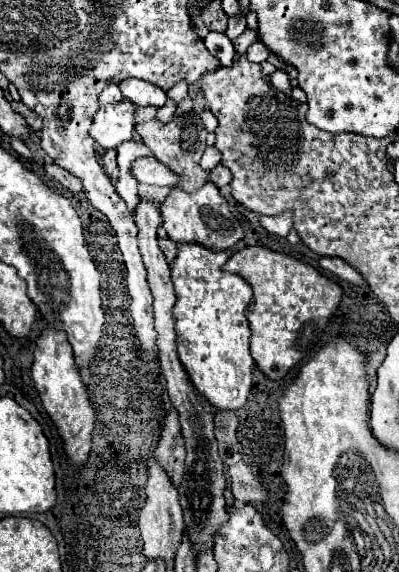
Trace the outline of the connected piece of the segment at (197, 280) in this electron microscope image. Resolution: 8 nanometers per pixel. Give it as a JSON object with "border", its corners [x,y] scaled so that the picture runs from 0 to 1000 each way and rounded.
{"border":[[[454,427],[439,458],[429,462],[429,490],[439,500],[439,538],[434,552],[444,559],[444,605],[449,605],[449,629],[464,640],[484,675],[549,717],[599,717],[614,710],[629,661],[634,661],[634,626],[624,619],[624,591],[629,573],[619,563],[619,535],[629,528],[629,500],[594,479],[559,476],[554,465],[569,458],[569,441],[524,441],[499,427]]]}

